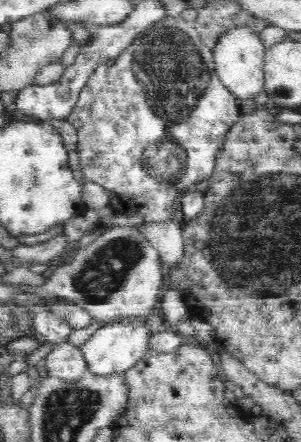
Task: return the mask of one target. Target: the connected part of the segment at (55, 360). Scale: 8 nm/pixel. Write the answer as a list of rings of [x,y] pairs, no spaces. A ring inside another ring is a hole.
[[[69,341],[56,343],[56,348],[45,357],[41,369],[65,381],[78,380],[88,372],[81,347],[76,347]]]

